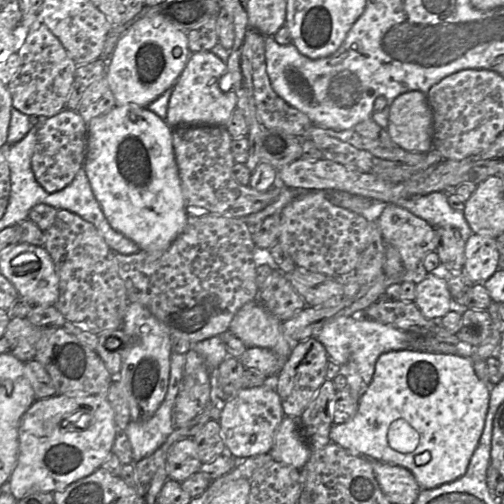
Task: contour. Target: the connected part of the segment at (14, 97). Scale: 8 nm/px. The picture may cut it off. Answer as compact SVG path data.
M41 20L29 28L21 23L14 29L19 67L6 84L12 106L31 118L53 116L66 107L66 100L74 78L75 62L69 58L57 37Z

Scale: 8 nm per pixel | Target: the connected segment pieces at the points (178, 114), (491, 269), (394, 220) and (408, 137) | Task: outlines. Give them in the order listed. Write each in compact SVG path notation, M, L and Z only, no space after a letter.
M211 51L192 52L185 68L173 86L169 98L166 123L171 128L180 126L223 126L236 108L235 85L229 91L219 87L220 79L227 72L227 64Z
M473 233L466 241L463 272L474 283L484 283L499 269L495 238Z
M386 204L376 221L386 246L395 247L406 271L413 271L422 264L424 256L437 249L437 235L435 229L423 219L415 216L396 204Z
M409 91L399 95L389 109L386 128L391 140L408 152L428 153L433 149L433 115L427 95Z

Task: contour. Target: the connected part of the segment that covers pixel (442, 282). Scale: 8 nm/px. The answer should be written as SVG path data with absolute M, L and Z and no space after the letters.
M440 271L428 273L416 284L414 302L426 318L440 321L453 306L446 276Z

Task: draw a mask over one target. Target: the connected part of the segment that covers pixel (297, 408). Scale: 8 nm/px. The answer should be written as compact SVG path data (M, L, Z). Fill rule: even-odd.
M313 337L294 344L289 358L277 376L268 380L280 398L284 415L299 419L327 380L326 370L329 359L323 344Z

